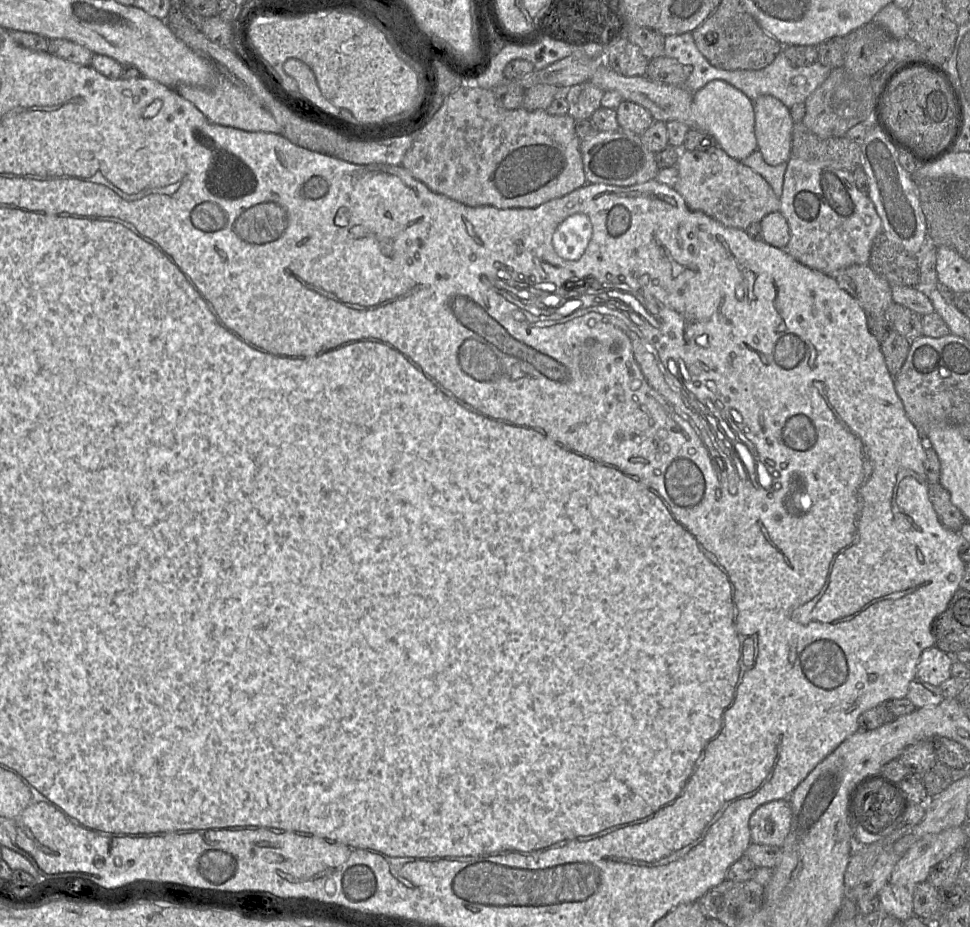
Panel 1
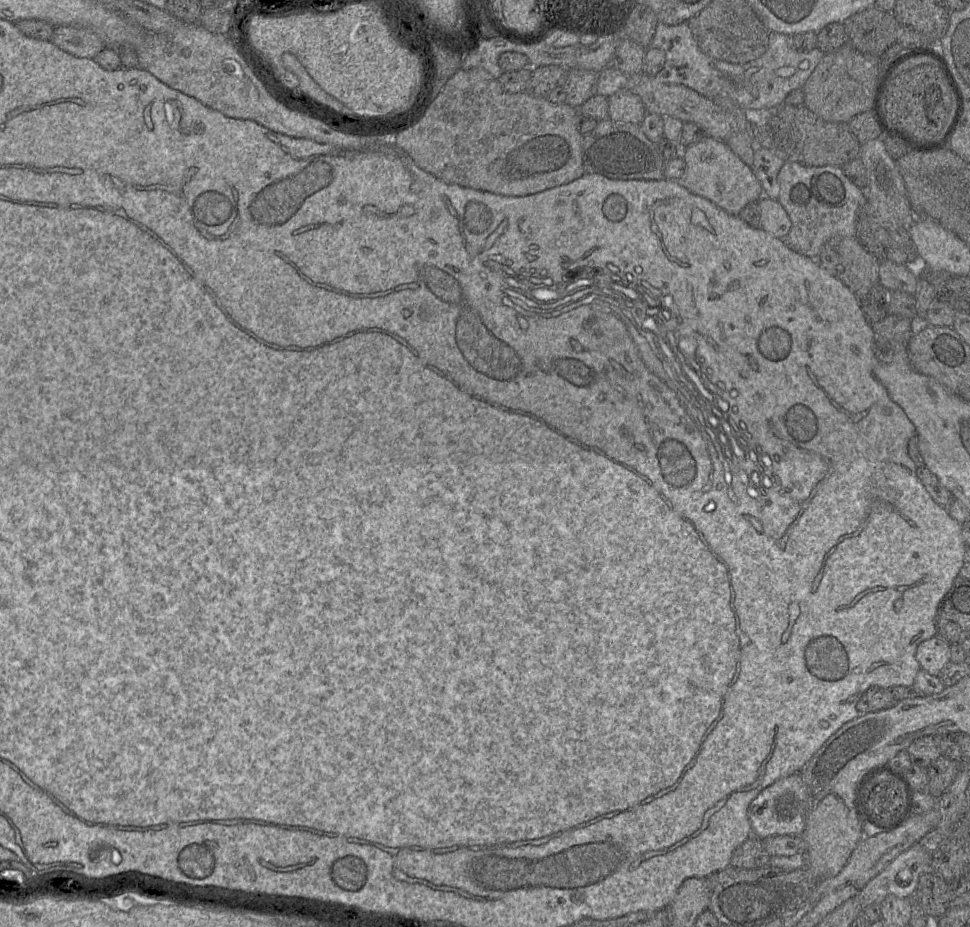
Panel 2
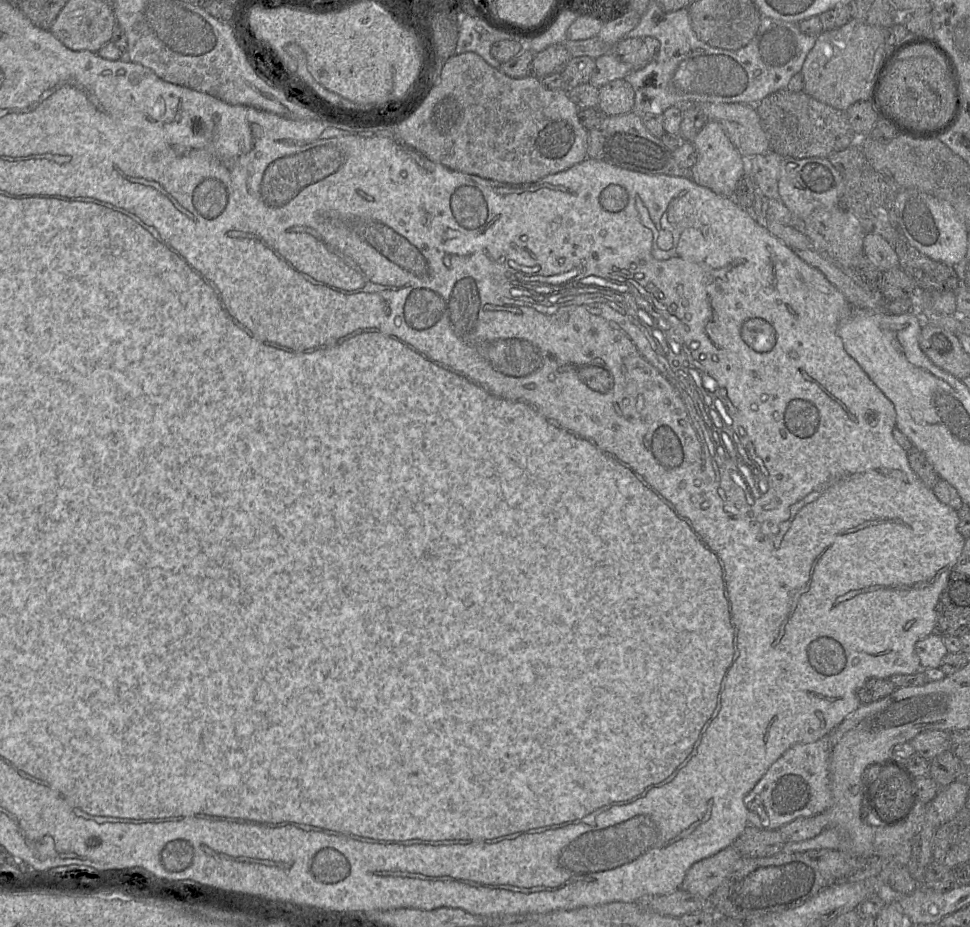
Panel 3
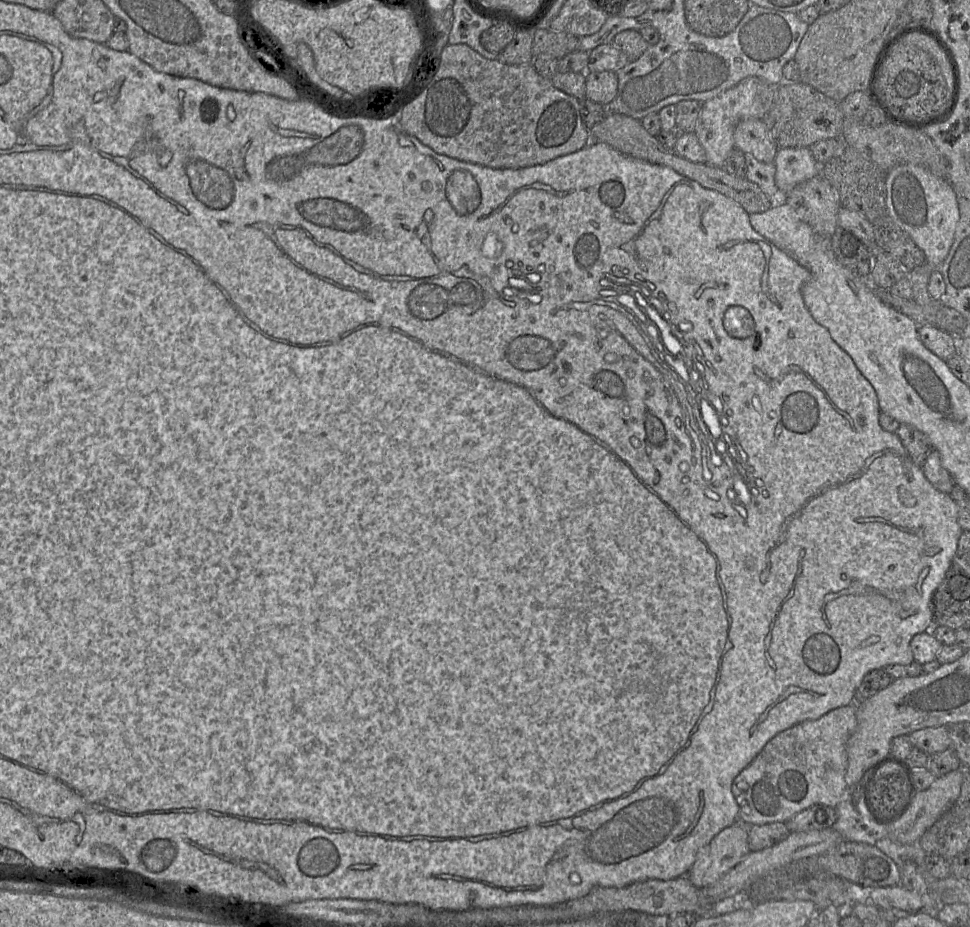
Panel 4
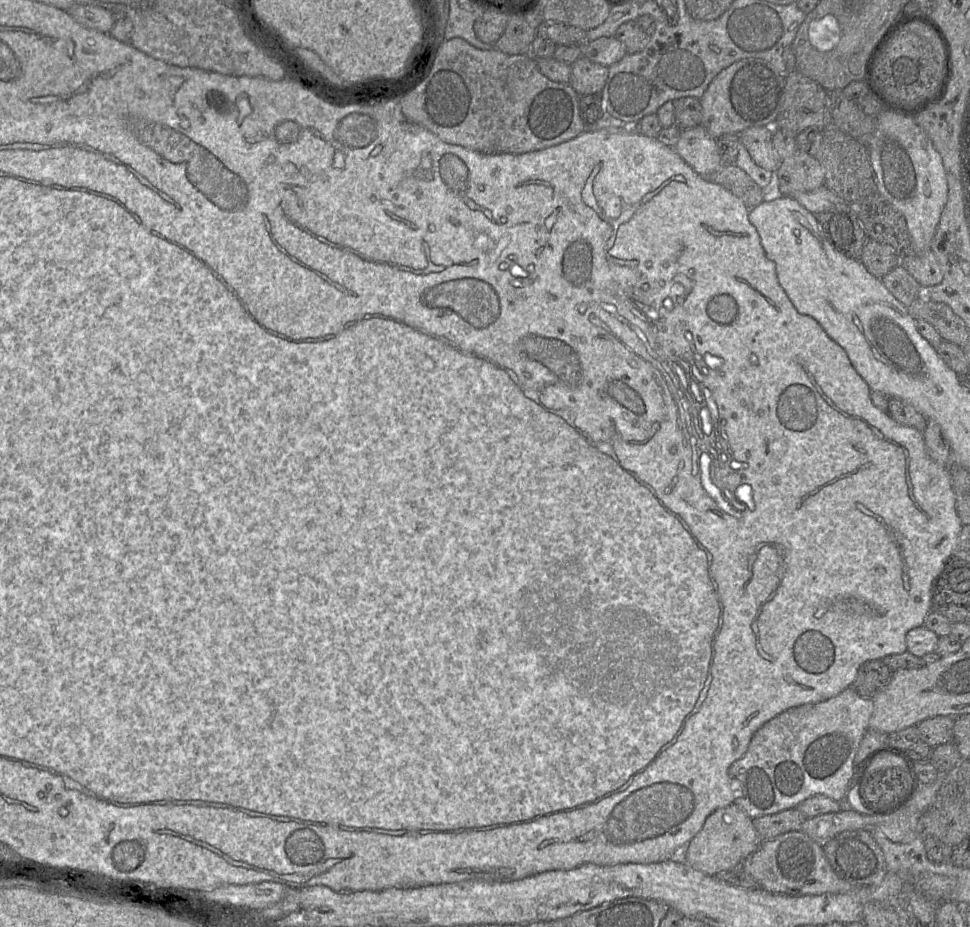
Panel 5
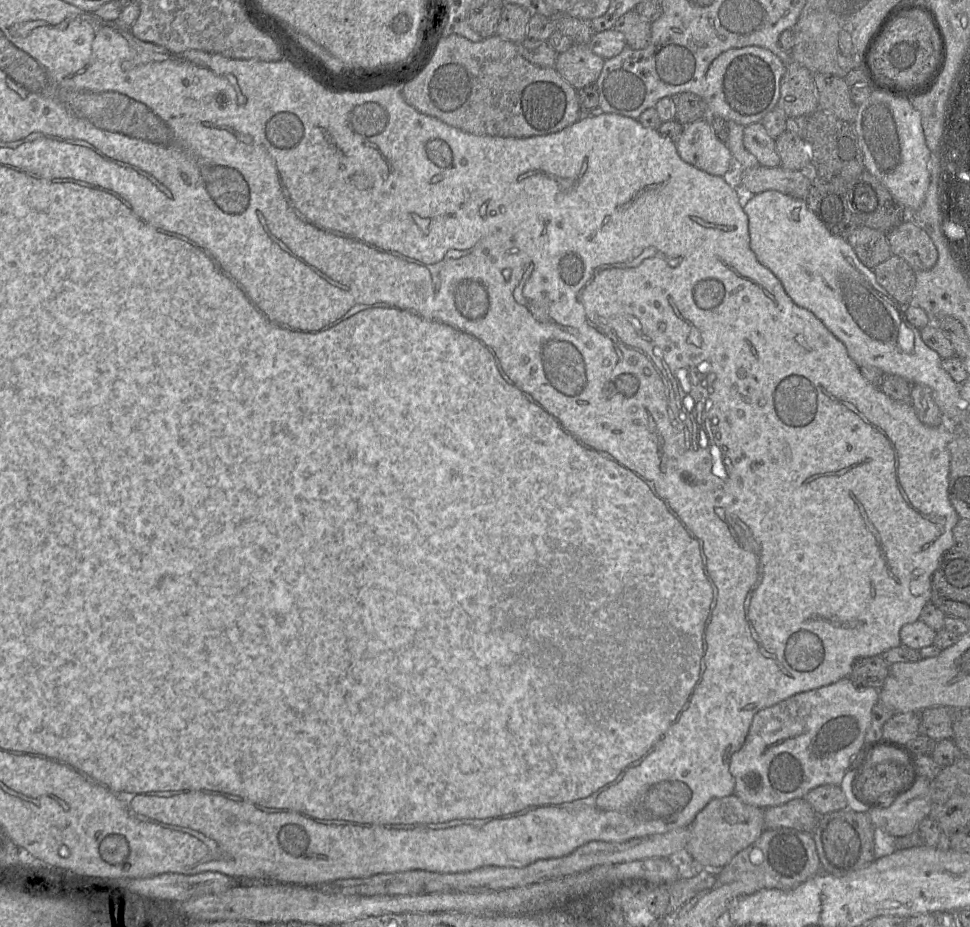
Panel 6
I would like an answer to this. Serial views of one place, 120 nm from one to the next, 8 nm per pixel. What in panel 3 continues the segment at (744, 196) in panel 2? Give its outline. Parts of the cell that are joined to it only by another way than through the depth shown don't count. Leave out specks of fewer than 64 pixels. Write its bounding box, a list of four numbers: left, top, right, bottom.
[691,121,744,198]

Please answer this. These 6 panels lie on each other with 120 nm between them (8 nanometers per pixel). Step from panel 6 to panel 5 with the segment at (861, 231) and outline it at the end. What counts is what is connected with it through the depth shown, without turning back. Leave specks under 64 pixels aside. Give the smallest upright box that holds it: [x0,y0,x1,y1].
[860,239,900,279]

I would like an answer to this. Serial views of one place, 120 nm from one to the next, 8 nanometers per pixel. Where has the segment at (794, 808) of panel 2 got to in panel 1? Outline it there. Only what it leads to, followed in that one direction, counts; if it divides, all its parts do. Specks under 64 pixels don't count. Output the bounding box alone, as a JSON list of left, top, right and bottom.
[749,799,792,847]

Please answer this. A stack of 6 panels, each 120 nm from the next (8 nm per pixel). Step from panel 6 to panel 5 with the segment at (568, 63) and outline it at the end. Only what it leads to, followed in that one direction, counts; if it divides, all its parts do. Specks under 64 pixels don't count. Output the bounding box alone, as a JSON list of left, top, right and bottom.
[569,56,608,96]

